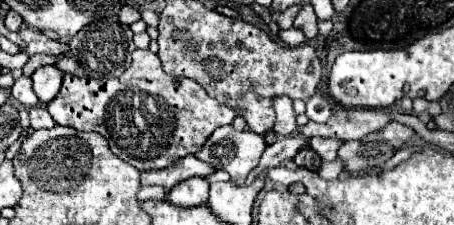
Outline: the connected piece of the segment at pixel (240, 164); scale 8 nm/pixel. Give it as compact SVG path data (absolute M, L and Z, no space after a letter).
M229 124L217 128L197 156L213 164L213 168L229 172L235 184L243 184L247 174L259 164L265 146L261 134L255 134L253 130L237 132Z

